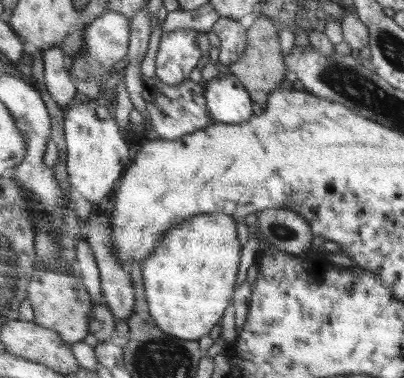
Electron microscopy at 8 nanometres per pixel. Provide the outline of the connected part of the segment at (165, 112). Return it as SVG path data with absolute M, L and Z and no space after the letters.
M153 75L143 83L142 97L148 106L149 122L151 122L151 128L159 134L161 139L172 141L215 124L208 115L204 85L200 82L189 79L181 82L180 85L171 86Z

